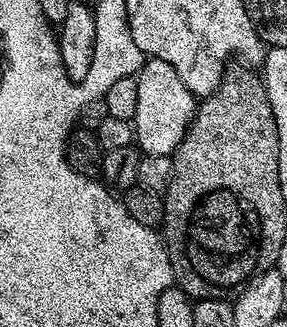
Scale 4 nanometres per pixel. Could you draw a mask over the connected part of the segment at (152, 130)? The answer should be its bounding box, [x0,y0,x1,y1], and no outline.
[132,59,196,156]

